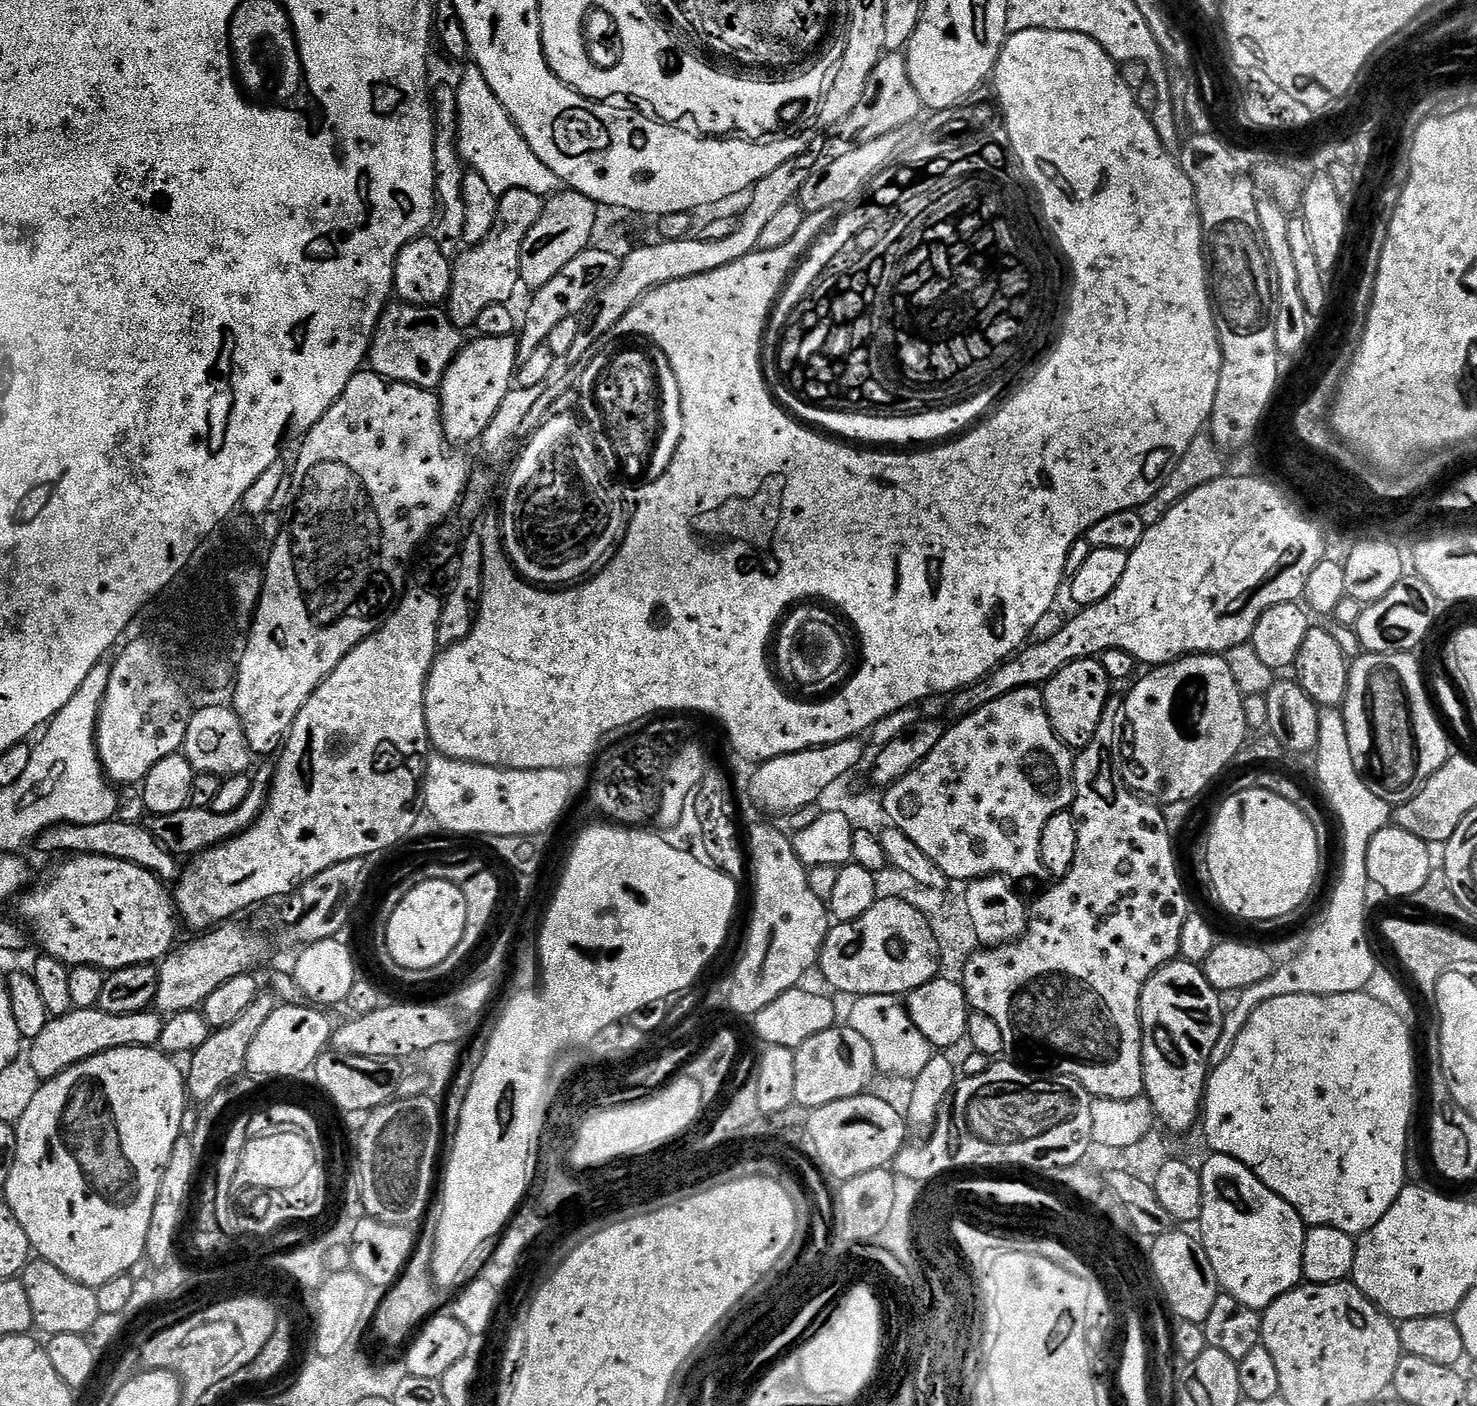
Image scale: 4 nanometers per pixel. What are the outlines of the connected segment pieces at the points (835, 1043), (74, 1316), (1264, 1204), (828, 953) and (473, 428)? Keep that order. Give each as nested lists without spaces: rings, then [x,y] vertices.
[[[835,1027],[826,1029],[822,1034],[814,1034],[814,1038],[806,1038],[794,1049],[793,1058],[793,1101],[799,1103],[804,1110],[821,1108],[830,1102],[838,1102],[842,1098],[854,1098],[865,1091],[872,1076],[877,1075],[874,1050],[862,1039],[856,1043],[856,1064],[848,1053],[848,1044],[844,1036],[836,1032]]]
[[[36,1258],[24,1265],[22,1283],[26,1290],[32,1311],[32,1323],[37,1329],[44,1331],[45,1337],[58,1334],[78,1334],[84,1336],[100,1316],[97,1289],[87,1288],[84,1284],[66,1278],[60,1270],[47,1264],[45,1260]]]
[[[1212,1154],[1209,1157],[1209,1160],[1198,1168],[1202,1192],[1198,1244],[1202,1249],[1203,1259],[1206,1264],[1208,1259],[1207,1267],[1210,1272],[1212,1267],[1211,1275],[1215,1283],[1221,1289],[1224,1287],[1228,1291],[1225,1293],[1240,1307],[1249,1310],[1266,1309],[1278,1297],[1285,1296],[1301,1283],[1303,1275],[1301,1248],[1304,1245],[1306,1225],[1300,1219],[1300,1215],[1283,1198],[1271,1192],[1244,1164],[1239,1164],[1229,1156]]]
[[[877,899],[876,903],[870,906],[870,910],[866,910],[866,914],[862,914],[857,920],[829,927],[818,961],[827,987],[845,992],[848,998],[874,994],[900,998],[914,991],[916,987],[936,979],[941,951],[933,936],[933,929],[927,923],[929,921],[926,916],[906,901]]]
[[[512,334],[501,338],[481,336],[474,339],[473,344],[465,343],[448,363],[448,368],[445,369],[444,376],[441,377],[438,385],[438,409],[443,435],[449,441],[452,439],[476,442],[479,441],[483,432],[488,430],[488,423],[494,418],[500,400],[509,391],[514,380],[514,373],[518,368],[515,338],[516,336]]]

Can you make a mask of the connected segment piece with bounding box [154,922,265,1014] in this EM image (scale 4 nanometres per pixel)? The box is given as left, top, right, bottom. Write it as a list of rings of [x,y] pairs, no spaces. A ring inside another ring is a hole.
[[[225,922],[203,934],[197,935],[196,940],[189,944],[181,943],[172,949],[163,960],[159,961],[156,977],[158,986],[156,987],[156,998],[154,1008],[157,1013],[171,1014],[174,1012],[190,1012],[199,1009],[214,990],[218,990],[220,984],[224,984],[230,978],[235,976],[249,975],[253,970],[252,967],[260,960],[260,955],[264,952],[265,942],[259,935],[253,934],[247,927],[236,924],[240,922]]]

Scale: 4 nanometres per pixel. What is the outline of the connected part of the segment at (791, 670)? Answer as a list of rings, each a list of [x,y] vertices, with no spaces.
[[[796,596],[796,600],[788,600],[776,612],[776,620],[772,620],[762,657],[772,688],[784,700],[792,700],[792,704],[804,702],[804,708],[813,708],[814,702],[828,704],[828,700],[844,696],[848,684],[860,676],[860,668],[867,661],[864,636],[860,636],[856,620],[836,600],[828,600],[828,596]]]

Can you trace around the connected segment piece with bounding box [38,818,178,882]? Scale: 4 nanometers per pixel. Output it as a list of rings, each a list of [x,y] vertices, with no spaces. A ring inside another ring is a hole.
[[[113,818],[93,824],[56,824],[40,833],[38,843],[44,852],[64,852],[60,854],[72,856],[105,856],[130,862],[134,866],[145,868],[147,872],[155,872],[161,881],[175,881],[178,876],[177,857],[167,852],[141,825],[139,828],[136,824],[127,824],[120,819]]]

